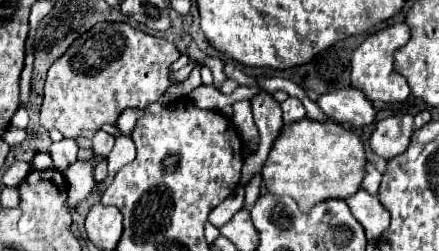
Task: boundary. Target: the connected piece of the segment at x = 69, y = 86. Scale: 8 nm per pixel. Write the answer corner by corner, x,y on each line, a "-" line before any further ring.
97,23
93,29
83,33
73,41
73,45
61,55
47,71
45,95
41,105
41,127
47,131
57,129
63,137
87,137
93,139
103,123
115,123
127,107
145,109
147,105
159,101
169,81
169,65
179,59
179,51
173,43
163,37
147,35
139,29
133,29
129,23

